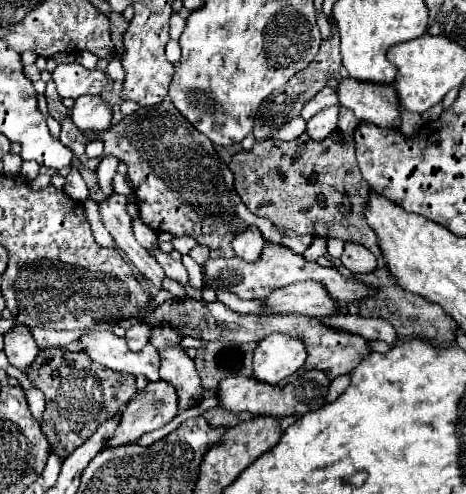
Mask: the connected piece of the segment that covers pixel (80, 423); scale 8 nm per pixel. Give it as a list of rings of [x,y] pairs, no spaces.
[[[45,348],[39,352],[33,370],[27,376],[45,394],[43,434],[47,436],[51,450],[63,460],[79,444],[83,444],[95,428],[111,414],[119,412],[135,396],[135,378],[107,370],[105,366],[91,362],[83,352],[69,352],[63,348]]]

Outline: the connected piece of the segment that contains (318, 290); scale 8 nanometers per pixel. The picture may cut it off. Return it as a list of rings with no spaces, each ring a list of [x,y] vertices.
[[[297,282],[275,290],[265,300],[267,314],[301,314],[323,318],[337,312],[337,302],[319,286],[319,282]]]

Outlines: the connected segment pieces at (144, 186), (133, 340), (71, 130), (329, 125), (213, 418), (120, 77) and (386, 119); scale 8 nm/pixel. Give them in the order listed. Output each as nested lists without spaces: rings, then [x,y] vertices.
[[[169,98],[125,116],[111,130],[103,132],[103,140],[103,156],[113,154],[129,166],[139,212],[153,230],[171,232],[173,236],[193,236],[201,246],[209,248],[211,260],[231,258],[231,240],[247,226],[259,228],[265,240],[279,242],[297,254],[309,248],[311,236],[281,230],[267,222],[267,218],[255,216],[241,202],[231,186],[231,170],[219,160],[211,140],[185,120]]]
[[[133,324],[127,334],[125,334],[125,340],[127,340],[127,346],[131,346],[131,350],[143,350],[143,346],[149,344],[151,340],[151,326],[149,324]]]
[[[65,118],[65,120],[61,122],[61,126],[63,126],[63,130],[61,130],[59,140],[73,150],[73,154],[79,158],[79,162],[81,162],[87,170],[91,170],[91,160],[87,160],[87,156],[85,156],[85,144],[89,142],[89,138],[83,136],[83,132],[77,130],[77,126],[75,126],[69,118]]]
[[[327,106],[321,112],[317,112],[309,122],[307,122],[307,132],[313,140],[323,140],[327,138],[335,128],[337,128],[337,106]]]
[[[215,406],[215,408],[209,408],[203,412],[203,416],[215,424],[215,426],[237,426],[245,420],[251,420],[255,418],[253,414],[249,412],[243,412],[243,414],[231,414],[231,410],[223,410],[223,406]]]
[[[117,56],[113,57],[112,61],[107,66],[106,74],[108,74],[108,76],[114,81],[124,81],[125,71],[122,67],[120,58],[117,58]]]
[[[343,78],[339,82],[339,104],[351,108],[363,122],[373,122],[379,128],[399,128],[401,104],[393,86],[359,82]]]

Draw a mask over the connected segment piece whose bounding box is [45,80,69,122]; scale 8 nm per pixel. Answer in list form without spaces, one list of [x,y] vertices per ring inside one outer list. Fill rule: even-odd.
[[[49,80],[49,82],[47,82],[45,96],[47,96],[47,104],[49,104],[49,114],[51,114],[55,120],[59,120],[59,122],[61,122],[61,120],[69,114],[69,110],[63,106],[63,102],[61,102],[61,98],[59,98],[57,90],[55,90],[55,82],[53,82],[53,80]]]

